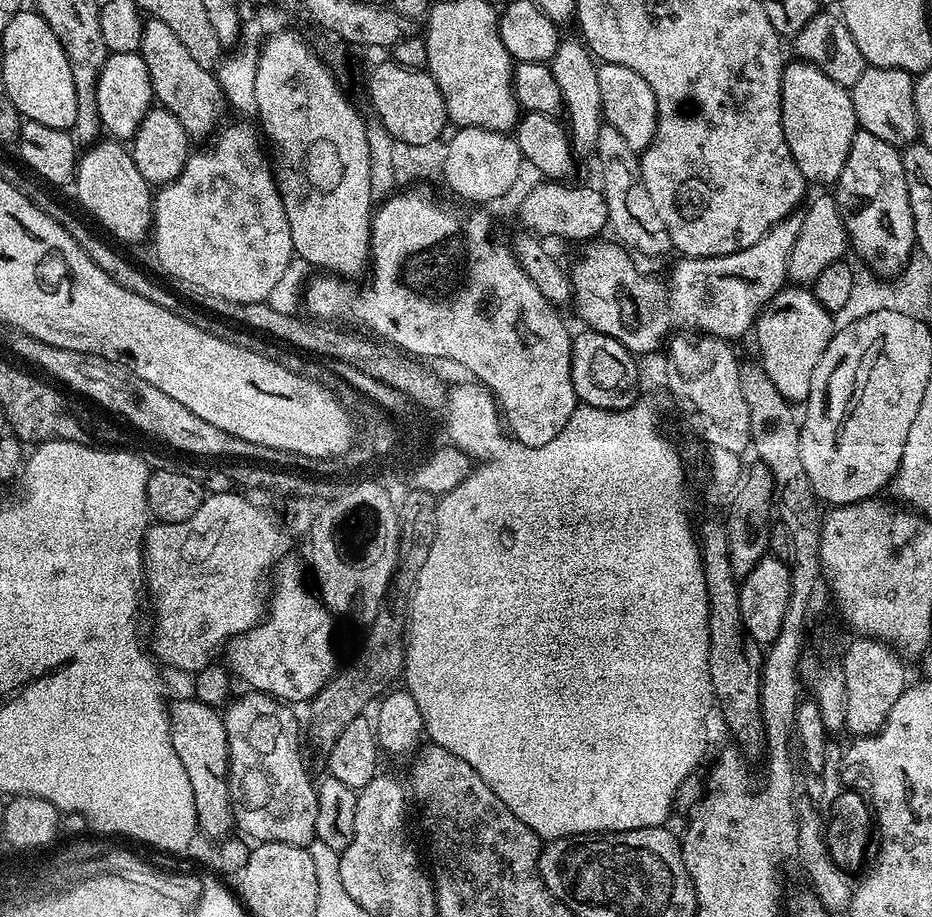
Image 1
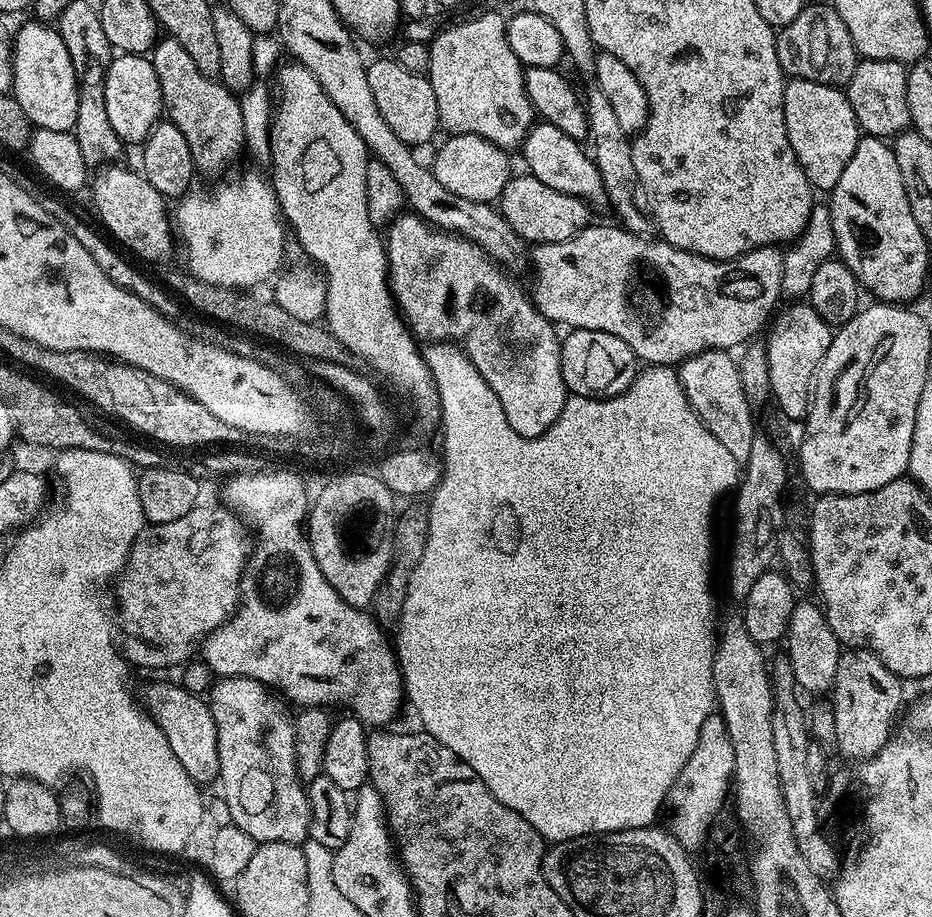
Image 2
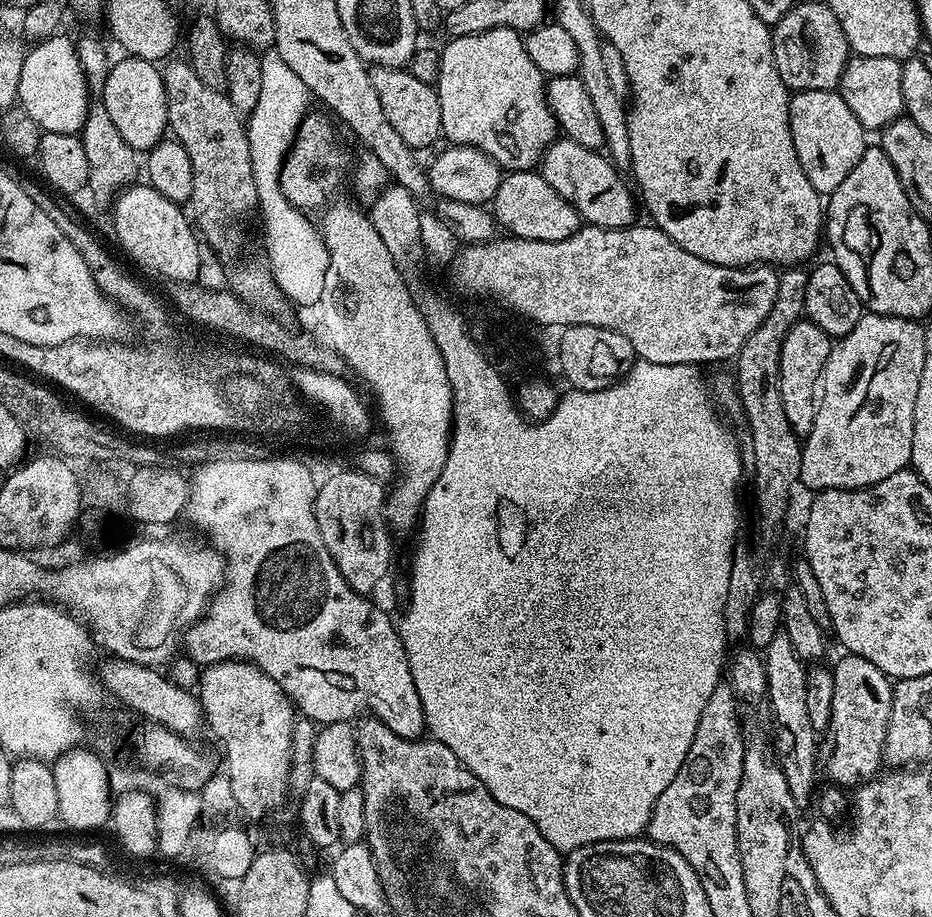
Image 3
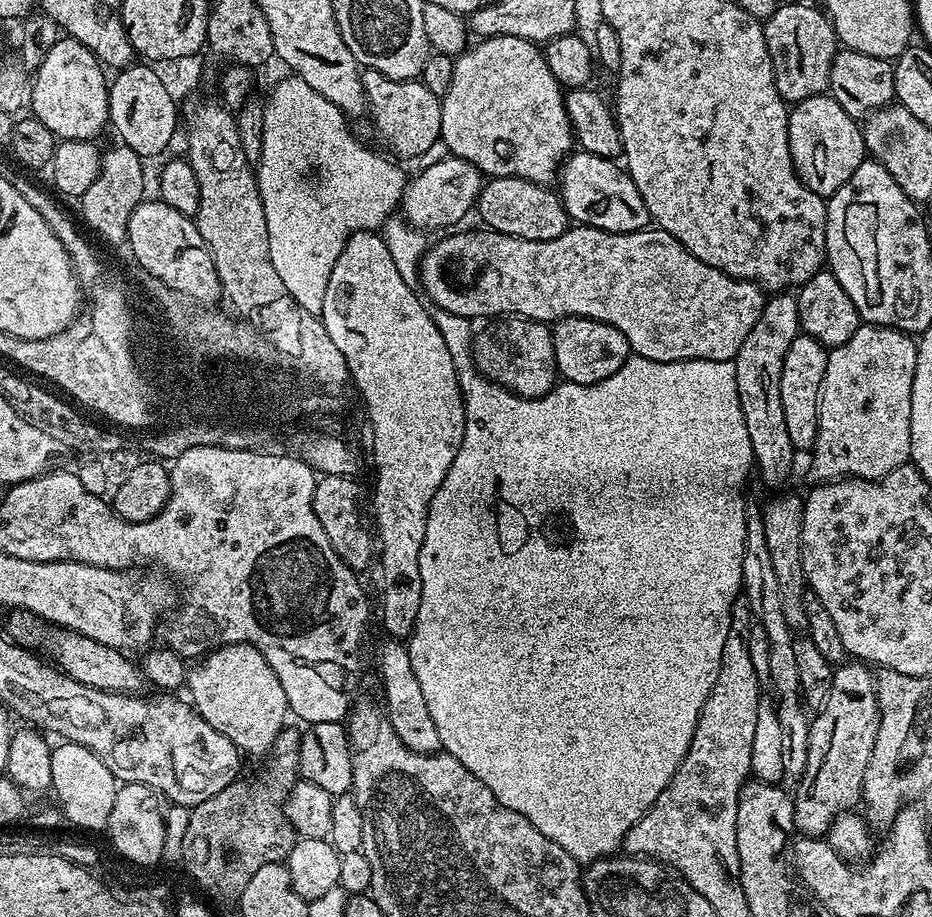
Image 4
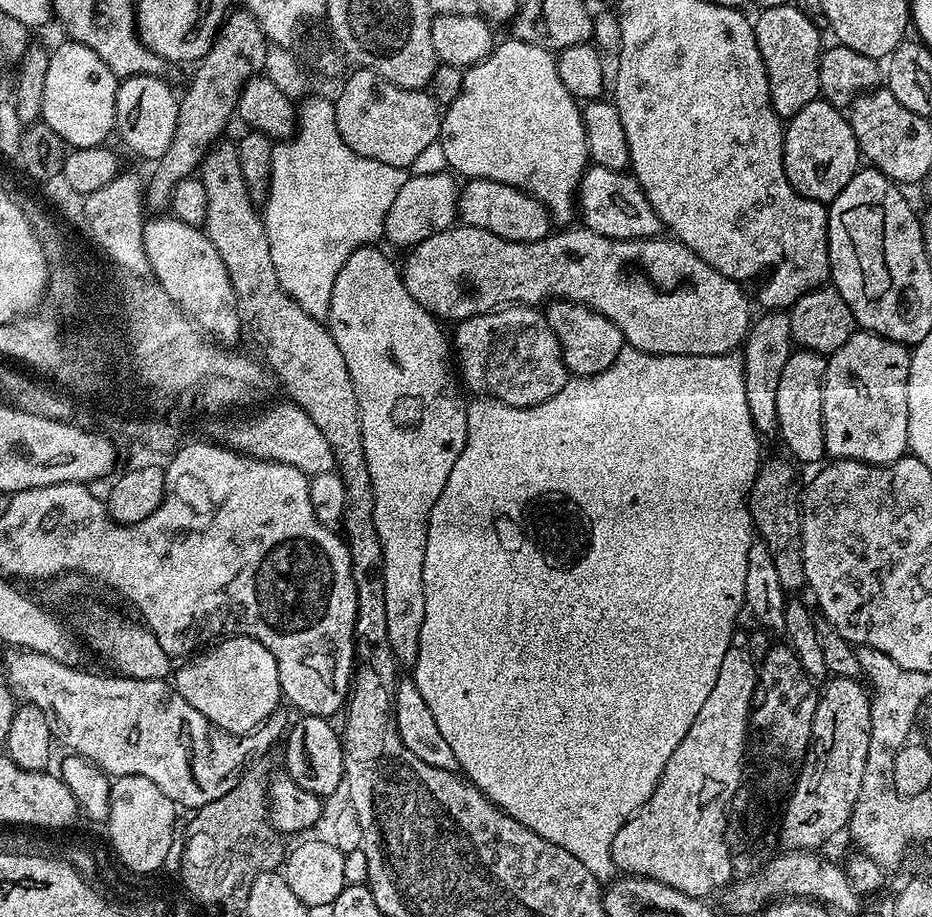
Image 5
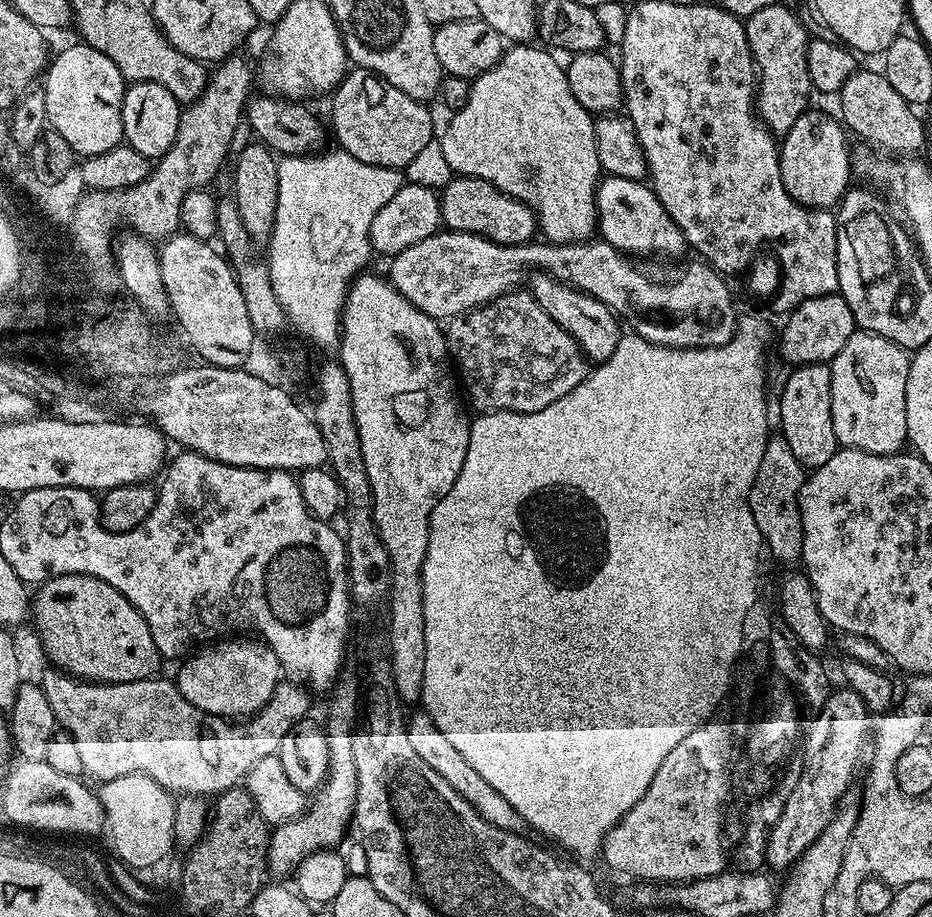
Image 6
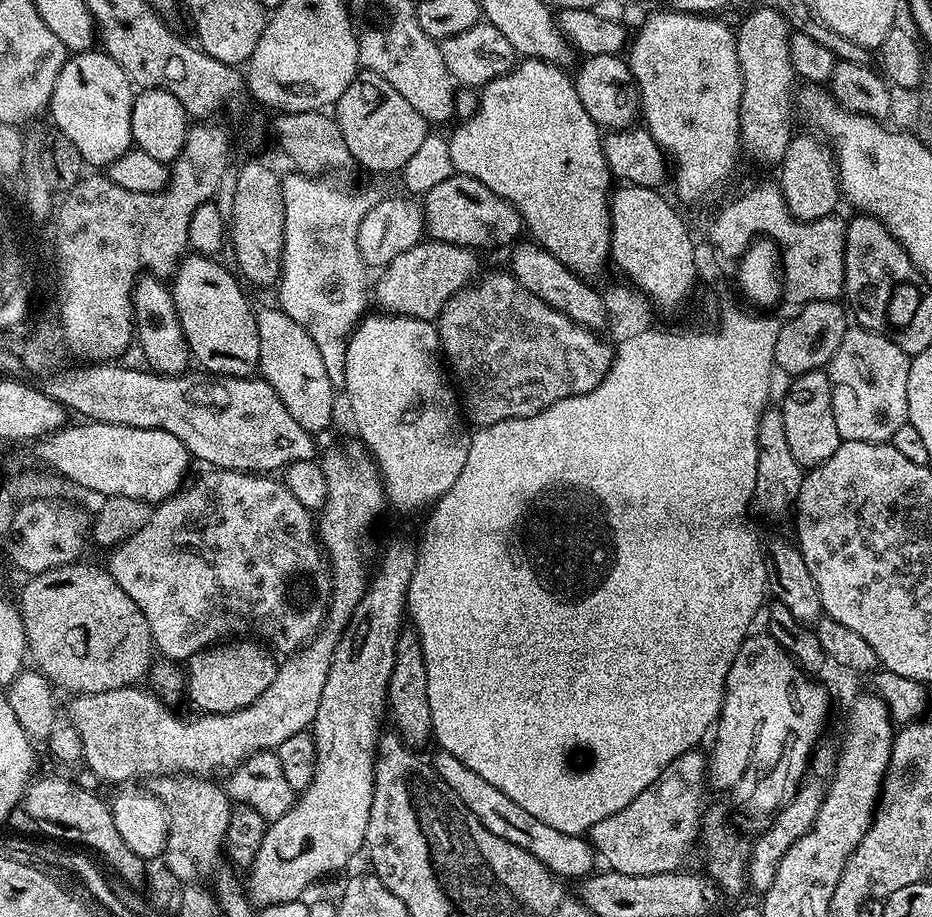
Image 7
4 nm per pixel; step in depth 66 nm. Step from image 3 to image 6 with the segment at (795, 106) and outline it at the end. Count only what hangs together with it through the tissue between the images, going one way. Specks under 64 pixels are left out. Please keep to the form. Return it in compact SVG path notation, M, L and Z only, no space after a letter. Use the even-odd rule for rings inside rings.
M815 110L803 112L798 122L794 122L794 126L778 144L782 186L786 186L786 194L790 194L790 198L794 198L797 204L804 204L808 208L835 209L850 187L848 179L853 179L854 176L854 156L851 151L848 153L849 133L845 125L835 115L832 116Z

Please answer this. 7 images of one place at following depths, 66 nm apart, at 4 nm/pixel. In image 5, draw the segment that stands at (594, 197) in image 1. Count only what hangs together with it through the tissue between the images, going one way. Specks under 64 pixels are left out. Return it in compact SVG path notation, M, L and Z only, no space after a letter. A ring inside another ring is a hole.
M469 179L465 184L468 185L460 188L458 205L458 216L463 223L478 230L490 230L490 234L498 234L498 238L514 242L538 242L553 231L552 215L542 202L538 202L538 198L493 180Z

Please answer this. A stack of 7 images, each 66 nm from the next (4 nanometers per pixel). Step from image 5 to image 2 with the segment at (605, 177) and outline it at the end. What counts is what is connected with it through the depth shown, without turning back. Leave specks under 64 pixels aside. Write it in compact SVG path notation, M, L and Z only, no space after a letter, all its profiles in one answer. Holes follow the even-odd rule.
M536 122L523 142L522 153L524 152L524 160L528 163L527 171L534 178L538 178L538 182L546 182L550 190L576 196L592 206L600 203L603 205L606 195L600 172L591 155L580 148L583 148L581 141L570 138L570 134L562 134L558 126Z

